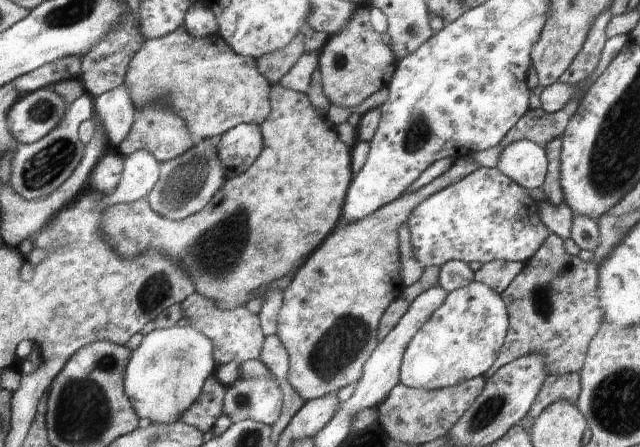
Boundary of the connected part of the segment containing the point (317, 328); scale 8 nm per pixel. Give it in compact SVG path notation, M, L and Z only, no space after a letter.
M470 157L455 160L450 170L416 192L405 193L370 217L341 223L336 233L295 272L292 283L284 290L277 336L289 355L288 382L304 402L360 381L363 366L378 348L380 320L405 287L400 272L399 230L423 201L478 168Z

